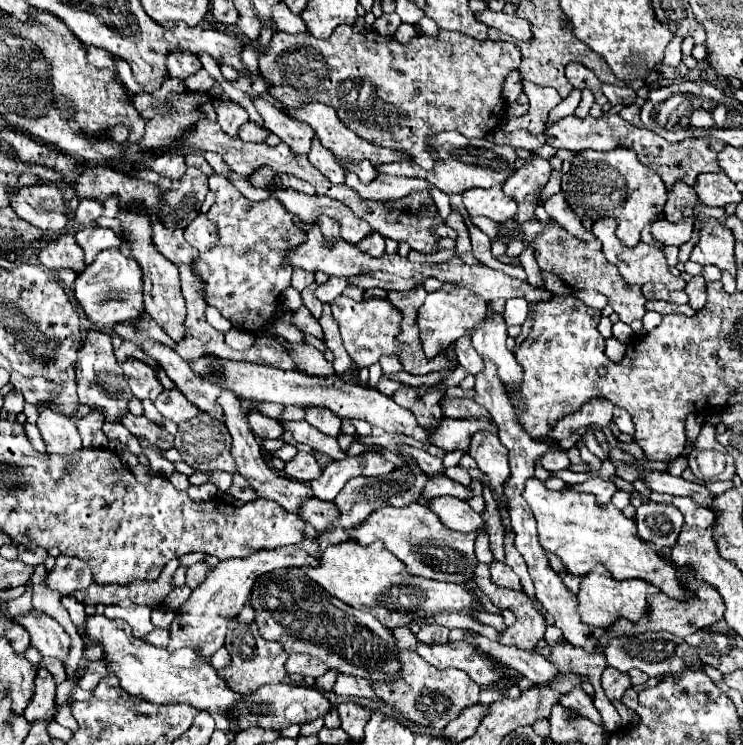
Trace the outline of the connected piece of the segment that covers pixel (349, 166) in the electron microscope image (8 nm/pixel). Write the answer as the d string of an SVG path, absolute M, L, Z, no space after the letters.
M338 160L338 163L346 172L354 172L364 184L371 183L378 174L377 170L368 162L368 160L363 160L358 164L344 162L344 160Z

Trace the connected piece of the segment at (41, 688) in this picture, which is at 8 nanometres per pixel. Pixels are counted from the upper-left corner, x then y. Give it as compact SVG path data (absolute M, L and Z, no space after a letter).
M38 668L34 684L36 684L36 690L34 690L32 702L24 710L24 718L28 722L52 720L56 714L56 702L54 702L56 684L54 684L52 674L46 668Z

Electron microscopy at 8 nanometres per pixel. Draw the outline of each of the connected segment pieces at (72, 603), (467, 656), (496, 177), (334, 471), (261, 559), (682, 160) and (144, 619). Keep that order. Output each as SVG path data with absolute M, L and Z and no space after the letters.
M64 596L62 598L62 604L66 606L66 610L68 610L68 614L70 614L70 618L72 618L72 622L76 624L76 628L78 628L78 632L84 632L84 626L86 626L86 612L84 612L84 606L82 604L78 604L72 596Z
M416 642L416 652L436 668L458 668L464 670L478 686L488 686L492 682L512 684L520 678L520 674L512 668L496 668L490 662L482 660L474 646L468 642L448 642L448 644L424 644Z
M444 132L432 138L434 150L440 154L442 164L434 166L432 170L422 170L414 162L394 162L386 166L378 166L378 172L392 174L392 176L414 176L426 178L446 194L464 192L470 188L490 188L492 184L504 184L508 176L514 172L514 162L518 158L514 146L496 146L484 138L466 138L460 132Z
M344 458L344 460L336 460L336 462L330 462L322 476L312 480L310 486L312 486L312 492L316 494L316 498L320 500L334 500L336 494L342 490L342 486L354 478L354 476L360 476L360 468L362 468L362 462L358 458Z
M298 544L282 546L276 550L254 550L250 556L244 558L228 558L218 562L208 574L206 580L192 590L192 596L176 610L176 618L170 624L170 644L168 650L178 648L196 648L202 656L210 658L218 648L224 646L224 636L228 626L236 620L240 610L244 608L248 594L252 590L254 580L260 574L266 574L276 568L290 568L290 566L320 566L320 558L306 554Z
M604 114L600 118L566 116L560 122L546 128L544 134L546 134L546 142L550 146L566 148L572 152L580 152L580 150L588 150L588 148L606 152L606 150L614 150L620 146L634 150L638 160L644 166L650 166L664 180L668 190L672 190L676 182L686 182L688 186L694 186L696 178L702 172L720 172L722 168L718 166L718 152L724 150L724 146L726 146L726 142L720 142L716 138L686 138L682 142L668 142L652 130L632 126L630 122L620 118L618 114L612 114L612 116Z
M120 602L120 604L112 604L106 606L106 618L110 620L126 620L132 626L132 632L136 634L136 638L144 638L148 632L154 630L152 622L150 622L150 608L148 606L138 606L132 602Z

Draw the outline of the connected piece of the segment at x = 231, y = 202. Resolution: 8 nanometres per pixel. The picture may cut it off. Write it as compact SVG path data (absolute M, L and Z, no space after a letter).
M212 172L208 176L208 182L210 190L214 190L216 194L216 202L208 210L208 218L214 220L218 228L218 244L194 260L194 270L206 282L206 302L218 308L218 312L228 318L233 327L251 333L263 330L264 326L274 321L275 312L281 306L280 294L291 285L293 266L286 259L288 250L304 242L306 232L302 232L292 222L292 216L288 216L288 210L276 198L270 196L262 202L250 202L234 188L234 184L226 176L218 172Z

